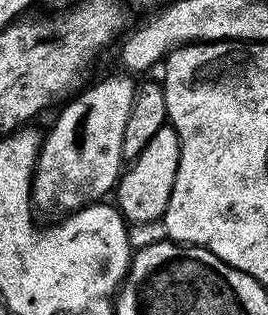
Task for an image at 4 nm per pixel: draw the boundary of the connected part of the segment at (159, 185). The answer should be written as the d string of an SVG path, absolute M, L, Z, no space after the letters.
M170 125L158 129L144 151L120 174L117 184L117 210L128 224L151 223L162 220L169 205L174 181L177 180L178 161L181 157L179 138Z

